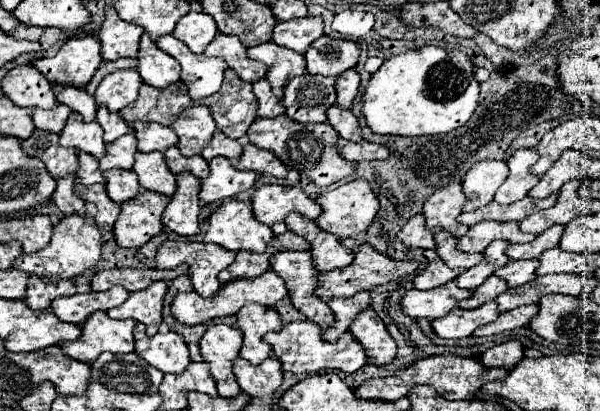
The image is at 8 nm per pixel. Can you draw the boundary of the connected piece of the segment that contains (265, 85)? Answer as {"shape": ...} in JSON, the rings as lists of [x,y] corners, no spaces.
{"shape":[[[266,78],[254,82],[254,94],[258,98],[258,116],[262,116],[262,118],[274,118],[274,116],[284,114],[284,106],[272,94],[270,82]]]}

